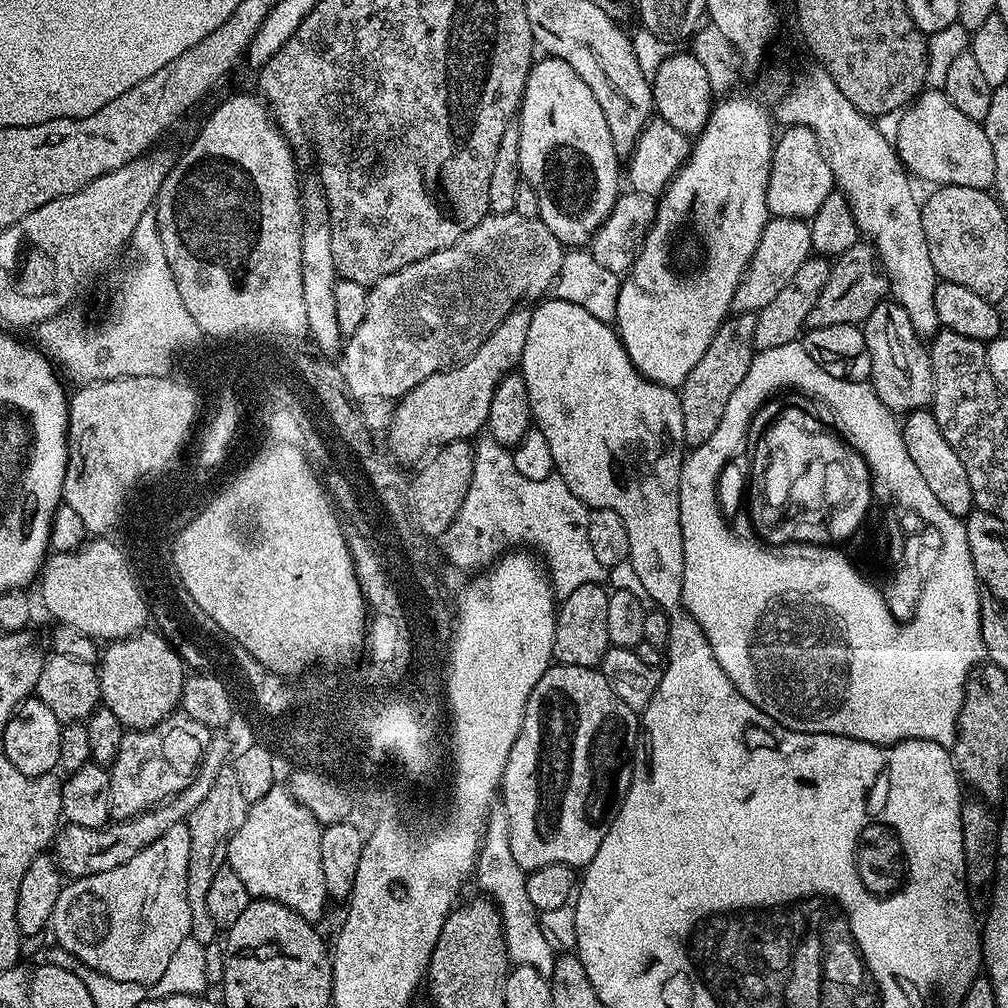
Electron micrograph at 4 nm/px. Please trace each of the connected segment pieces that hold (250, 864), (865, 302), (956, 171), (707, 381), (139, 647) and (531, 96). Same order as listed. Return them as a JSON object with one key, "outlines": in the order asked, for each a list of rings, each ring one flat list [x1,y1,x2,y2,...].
{"outlines":[[[272,787,264,798,250,804,246,822,242,822,242,826,232,835,228,843,227,867,232,868,238,878,242,878,242,884,246,886,249,897,273,900,302,914,302,918,320,922,324,916,324,907,330,904,326,878,322,878,321,827,314,814,310,814,306,806,294,799,287,787]],[[857,242,831,261,828,281,826,286,822,286,822,294,818,294,818,302,814,302,814,310,810,310,807,327,863,325,870,318,874,306,885,303,889,292,888,277,880,267,875,247,868,242]],[[925,90,899,113,900,121,896,131,895,145,900,161,917,181,925,180,928,186,974,186,991,189,994,182,994,150,990,147,990,138,986,138,983,123,974,118,966,118,943,90]],[[736,312,729,315,724,325,714,334,710,346,706,346,706,354,698,358,694,370,690,370,690,374,680,385,678,391,685,445,695,446,706,442,706,438,710,438,710,434,718,430,718,422,722,422,722,414,726,410,726,402,730,402,730,394,734,394,734,390,742,386,746,370,750,370,756,343,755,326,755,312]],[[141,630,134,636,128,636,124,640,113,640,107,645,108,648,99,653,98,675,100,677,100,698,103,707,118,718,118,722,124,724,125,729,135,730,138,728,153,728,158,722,162,722,167,716,177,711,186,665,180,659,179,653,169,644,159,631]],[[550,55,540,59,528,71,518,109,520,175,523,183,538,194,538,219,547,226,550,234,565,246,584,246,600,229,622,191,622,160,616,155,614,138,610,138,602,106,598,106,598,98,594,98,590,86,586,86,566,62]]]}

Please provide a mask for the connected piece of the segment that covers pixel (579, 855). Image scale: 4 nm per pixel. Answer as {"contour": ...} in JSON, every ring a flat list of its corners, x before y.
{"contour":[[557,663,549,666,546,674,542,674,538,686,534,686,534,690,530,694,528,705,524,711,524,721,520,727,518,738,510,750,510,758,506,762,506,770,502,781,502,806,510,820,510,847,514,859,520,867,531,870,542,866,550,866,551,864,569,864,571,868,580,870,589,864,594,858,594,854,598,854,598,846,602,846,602,838,606,838,606,834,610,830,614,818,620,812,622,802,628,793,634,763,632,755,638,752,638,737,641,732,642,724,638,719,638,713,630,706,626,706,626,702,622,702,622,698,618,698,618,694,614,694,614,690,607,678,604,677,603,672,595,668,566,666]]}

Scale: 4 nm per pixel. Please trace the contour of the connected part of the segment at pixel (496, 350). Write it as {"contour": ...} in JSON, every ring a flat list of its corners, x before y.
{"contour":[[517,306,495,328,490,338,478,346,469,360,445,368,438,374,430,374,430,378,418,382,418,386,400,397,393,429,393,444,396,444,400,456,409,459,418,456,430,442,437,445,455,440,471,441,477,435,475,432,487,425,490,402,498,382,519,365,522,350,526,350,526,330,530,326,531,317,527,307]]}

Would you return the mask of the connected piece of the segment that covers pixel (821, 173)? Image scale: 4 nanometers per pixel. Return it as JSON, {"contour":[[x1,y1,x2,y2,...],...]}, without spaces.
{"contour":[[797,124,785,127,784,133,775,137,772,145,770,178,766,190,768,211,772,216,808,220,826,202,834,190,830,166,818,146,818,138,806,126]]}

